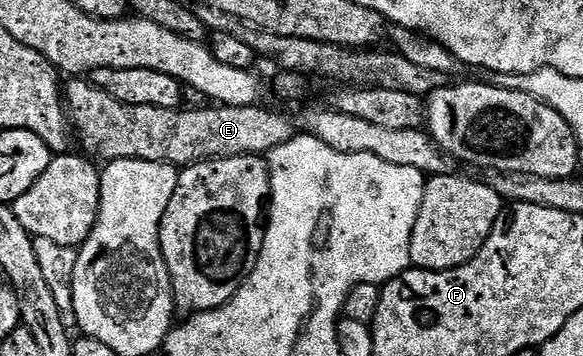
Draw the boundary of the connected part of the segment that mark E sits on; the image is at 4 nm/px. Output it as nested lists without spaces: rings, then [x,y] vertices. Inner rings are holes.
[[[79,76],[68,82],[71,83],[68,86],[66,83],[65,86],[65,106],[69,111],[70,125],[78,141],[79,138],[83,141],[84,148],[88,150],[86,153],[103,164],[116,162],[122,158],[143,158],[147,162],[168,162],[173,167],[182,168],[198,162],[208,162],[211,158],[232,158],[242,154],[266,156],[273,148],[284,146],[297,134],[297,126],[295,130],[294,124],[285,115],[277,114],[273,110],[265,110],[262,105],[211,104],[206,107],[208,110],[187,110],[188,108],[170,110],[152,106],[134,106],[109,96],[109,92],[97,88],[95,83],[86,77]]]

